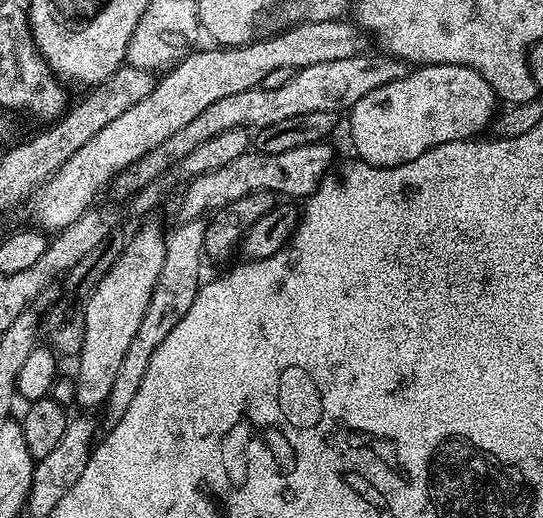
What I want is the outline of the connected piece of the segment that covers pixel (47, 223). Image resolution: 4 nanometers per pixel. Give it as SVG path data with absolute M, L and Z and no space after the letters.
M350 20L300 21L292 26L292 29L277 35L256 38L244 46L211 47L213 49L188 52L156 80L155 88L149 95L97 131L42 187L31 194L23 209L32 220L30 222L49 233L65 229L90 210L97 193L104 186L106 188L118 173L185 127L211 103L227 95L258 88L269 73L283 68L296 71L317 63L349 59L364 52L364 34Z

